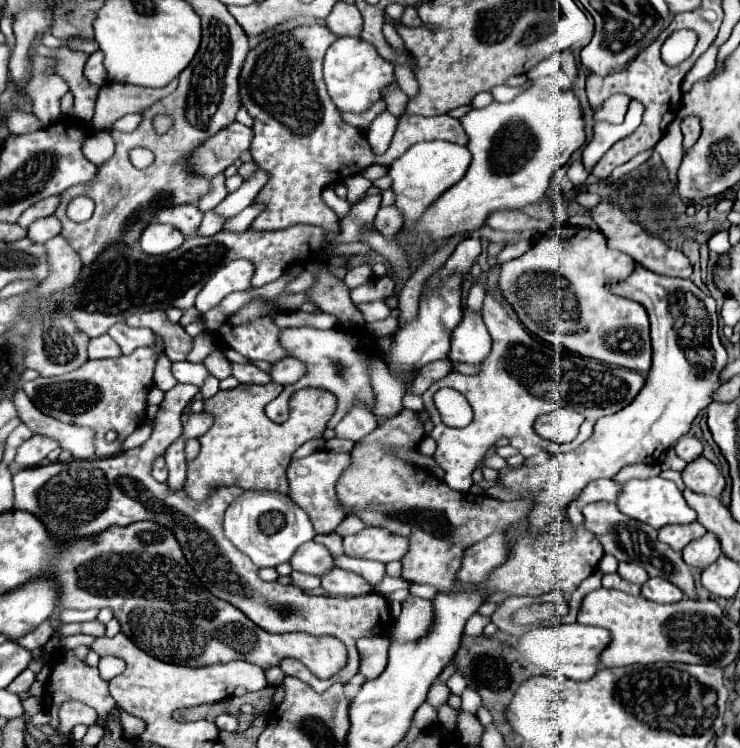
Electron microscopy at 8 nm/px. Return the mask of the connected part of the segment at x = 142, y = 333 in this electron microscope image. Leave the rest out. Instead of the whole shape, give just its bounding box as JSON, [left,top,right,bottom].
[108,322,156,354]

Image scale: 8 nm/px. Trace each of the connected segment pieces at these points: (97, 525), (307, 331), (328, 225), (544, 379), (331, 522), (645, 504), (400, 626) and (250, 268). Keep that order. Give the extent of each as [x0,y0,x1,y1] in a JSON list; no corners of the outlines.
[[14,384,392,692],[266,326,374,428],[240,24,468,238],[422,294,646,492],[286,450,352,534],[616,476,696,528],[392,596,434,642],[196,260,254,312]]

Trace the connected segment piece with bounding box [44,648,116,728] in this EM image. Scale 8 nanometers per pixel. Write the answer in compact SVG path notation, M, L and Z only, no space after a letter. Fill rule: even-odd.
M60 648L56 652L56 660L54 660L54 666L52 666L52 674L50 674L50 688L48 688L48 696L44 698L44 706L46 710L50 712L50 724L54 728L58 728L58 710L64 702L68 700L78 700L78 702L84 702L86 706L92 706L98 716L100 716L100 722L106 720L106 716L110 714L110 710L116 706L116 702L112 700L110 692L108 692L108 682L104 682L100 676L98 676L98 668L92 668L88 666L84 660L80 660L72 650L66 650L66 648Z

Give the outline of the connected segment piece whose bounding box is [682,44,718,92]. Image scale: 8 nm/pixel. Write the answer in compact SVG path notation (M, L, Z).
M712 44L712 46L696 60L696 64L692 66L692 70L686 74L686 78L684 78L684 82L682 82L682 90L684 90L684 92L690 90L690 86L692 86L696 80L708 76L708 74L714 70L714 66L716 66L716 56L718 56L718 46Z

